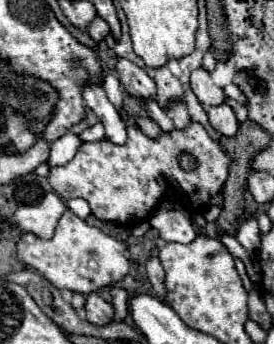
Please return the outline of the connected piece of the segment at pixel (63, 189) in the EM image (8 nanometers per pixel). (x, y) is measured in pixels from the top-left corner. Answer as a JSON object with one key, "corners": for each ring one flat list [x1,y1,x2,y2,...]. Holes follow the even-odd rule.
{"corners":[[195,121,185,129,163,131,155,139,147,137,139,127,129,125,125,145,115,145,109,139,83,143,75,159,63,167,49,169,47,179,53,191,65,201,75,197,85,199,97,219,133,227,149,219,165,197,185,201,193,211,205,211,213,205,223,207,223,187,231,163,227,151],[181,153,191,153,197,159,197,167,185,171,179,163]]}

